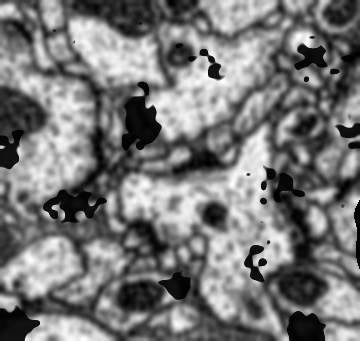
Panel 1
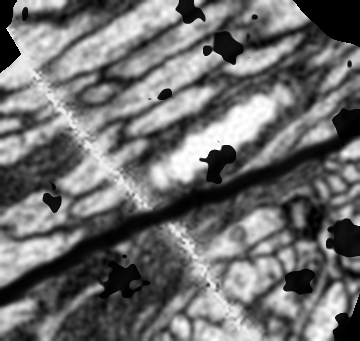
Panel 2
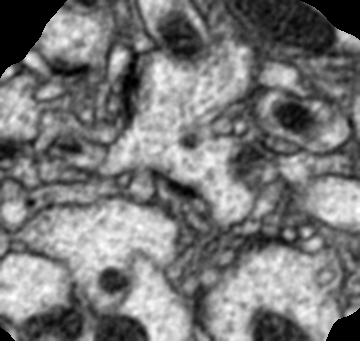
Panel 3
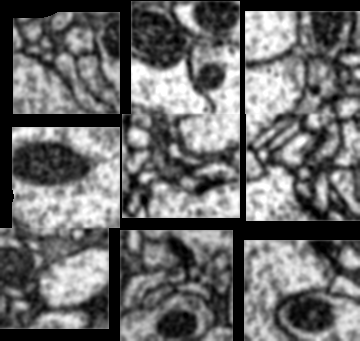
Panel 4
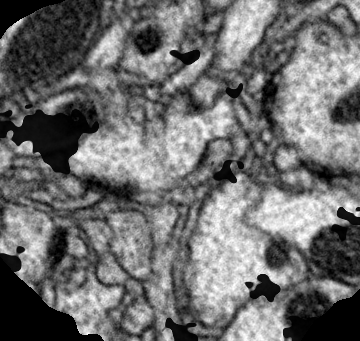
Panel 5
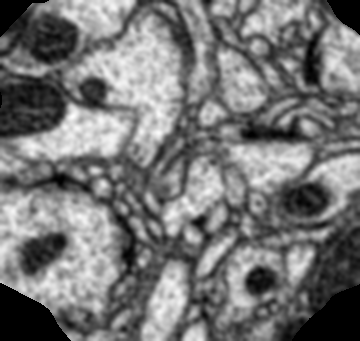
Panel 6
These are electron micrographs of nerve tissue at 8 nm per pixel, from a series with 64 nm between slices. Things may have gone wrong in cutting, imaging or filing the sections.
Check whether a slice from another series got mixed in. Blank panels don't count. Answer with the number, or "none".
2

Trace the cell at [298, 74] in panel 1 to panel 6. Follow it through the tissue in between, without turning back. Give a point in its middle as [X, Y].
[224, 3]

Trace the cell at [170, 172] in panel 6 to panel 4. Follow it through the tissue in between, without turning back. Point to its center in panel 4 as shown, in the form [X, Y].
[191, 184]

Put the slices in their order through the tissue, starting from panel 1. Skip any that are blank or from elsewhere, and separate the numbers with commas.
1, 3, 4, 5, 6

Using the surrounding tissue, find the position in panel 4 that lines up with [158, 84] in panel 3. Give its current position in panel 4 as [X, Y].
[303, 266]

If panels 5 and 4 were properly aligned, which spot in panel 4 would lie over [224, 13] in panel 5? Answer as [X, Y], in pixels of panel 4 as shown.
[100, 289]

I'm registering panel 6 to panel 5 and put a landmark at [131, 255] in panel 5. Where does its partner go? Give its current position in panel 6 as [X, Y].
[238, 69]

